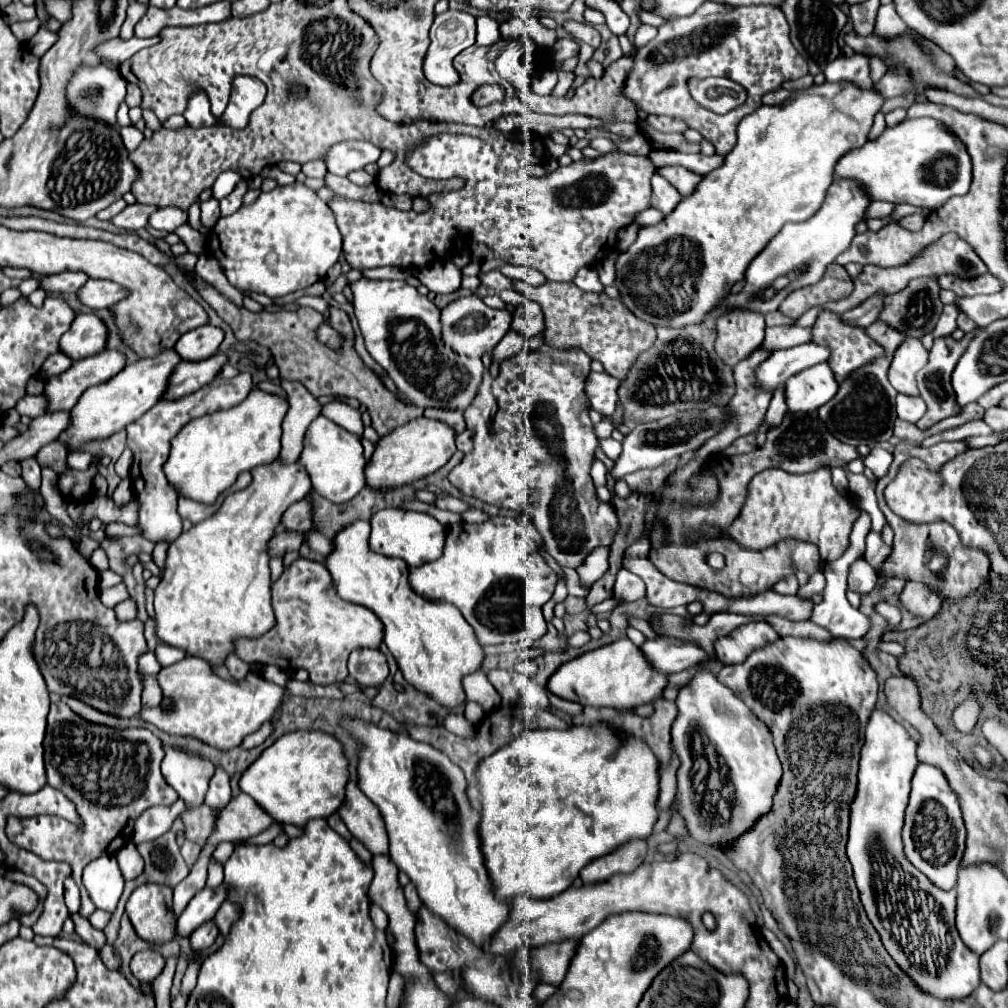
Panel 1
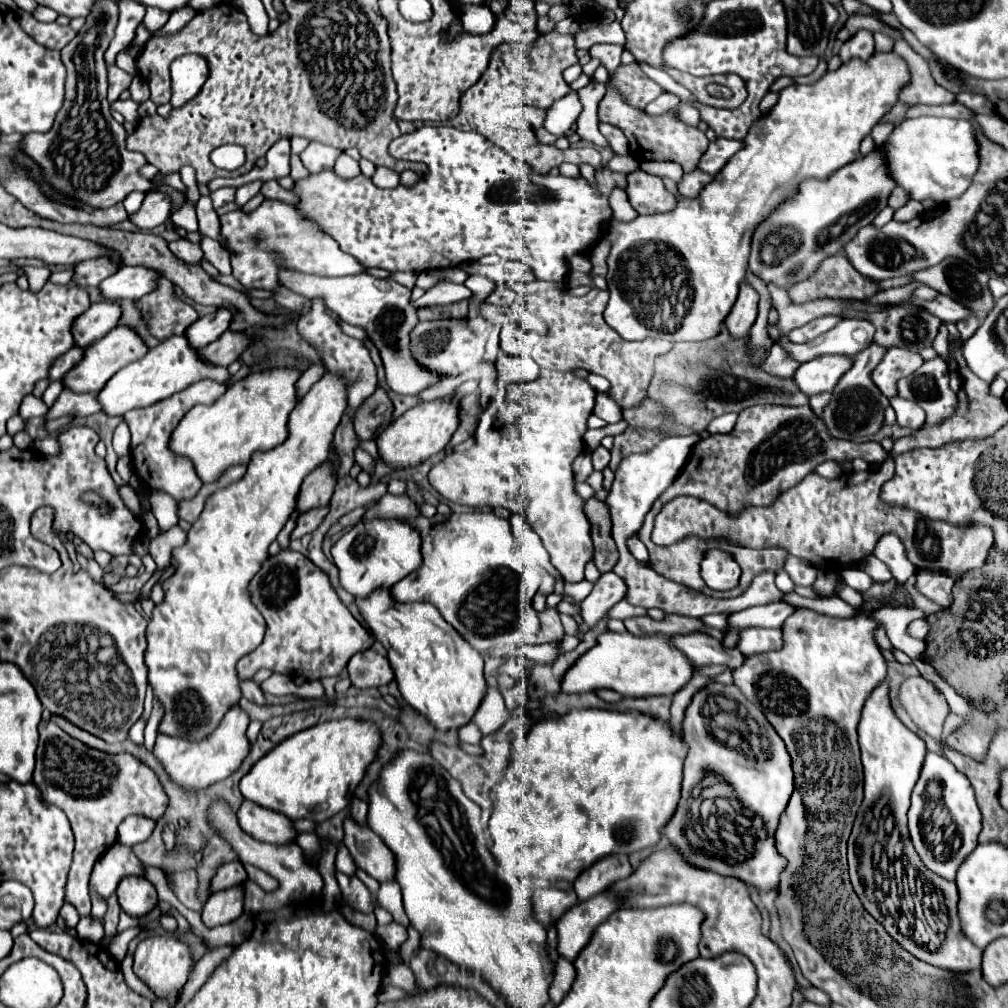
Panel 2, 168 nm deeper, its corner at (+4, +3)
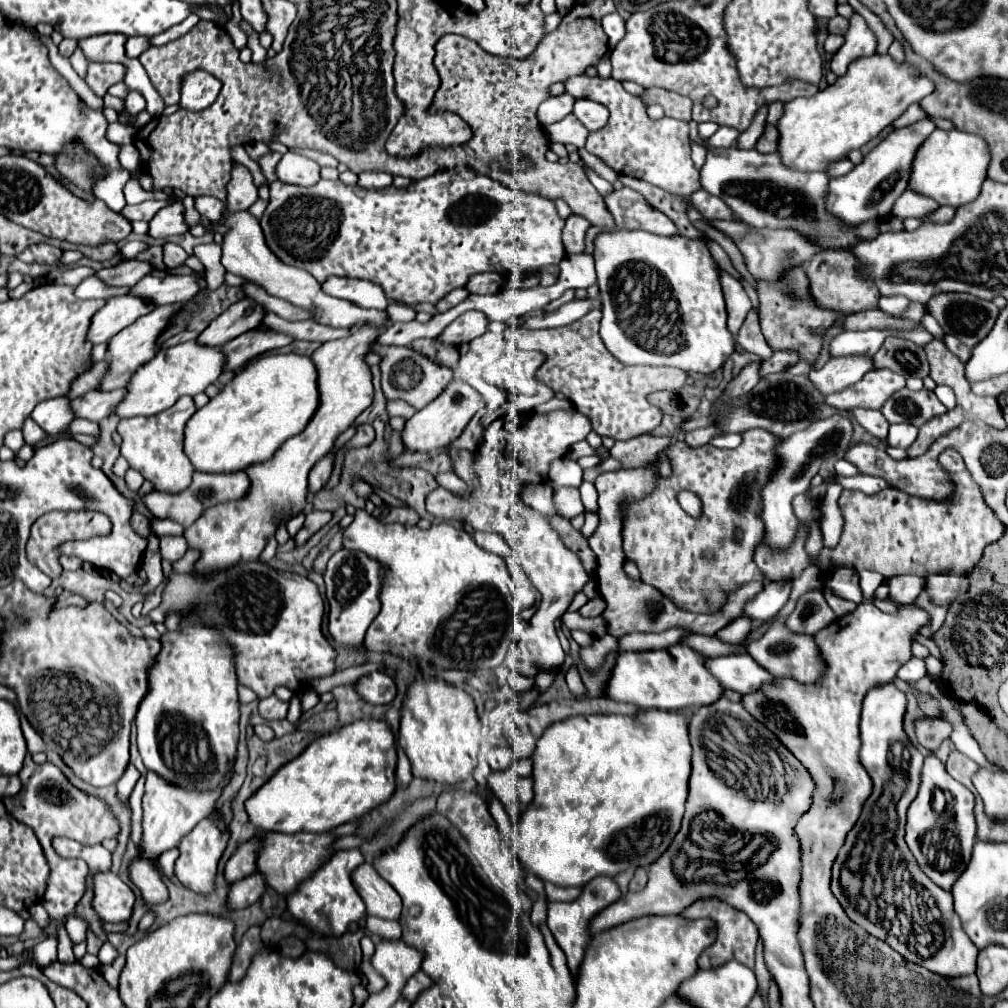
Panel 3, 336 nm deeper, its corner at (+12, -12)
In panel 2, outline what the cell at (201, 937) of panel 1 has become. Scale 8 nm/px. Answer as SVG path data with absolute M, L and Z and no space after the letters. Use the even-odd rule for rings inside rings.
M235 886L223 892L215 892L207 898L201 920L207 928L215 928L219 924L229 924L239 918L243 912L243 888Z

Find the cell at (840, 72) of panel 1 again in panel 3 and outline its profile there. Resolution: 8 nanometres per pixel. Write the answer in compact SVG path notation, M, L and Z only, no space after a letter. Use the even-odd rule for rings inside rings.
M853 15L849 19L849 31L845 33L845 43L831 59L831 71L841 77L847 71L847 65L861 57L861 55L873 55L877 49L877 39L873 31L867 27L865 19L861 15Z

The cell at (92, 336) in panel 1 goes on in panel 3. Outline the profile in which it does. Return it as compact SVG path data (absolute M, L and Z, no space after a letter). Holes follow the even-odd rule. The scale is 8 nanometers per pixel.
M133 295L109 299L105 307L95 313L89 327L89 339L95 345L105 343L113 339L113 335L117 335L121 329L135 323L137 317L143 317L153 309L155 307L149 307L149 303L141 303L141 299L133 299Z

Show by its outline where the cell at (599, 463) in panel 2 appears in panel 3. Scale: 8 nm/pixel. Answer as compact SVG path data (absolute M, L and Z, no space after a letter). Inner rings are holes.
M583 483L581 487L579 487L579 491L581 491L581 499L583 499L583 505L585 505L585 509L589 511L589 513L597 513L597 491L595 491L595 487L593 487L593 483Z

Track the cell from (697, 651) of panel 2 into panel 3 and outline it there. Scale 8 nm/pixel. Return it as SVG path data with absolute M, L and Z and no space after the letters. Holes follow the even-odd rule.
M749 655L715 657L707 661L707 667L725 689L733 689L743 695L759 691L763 685L775 681L775 677L769 675L769 671L765 671Z

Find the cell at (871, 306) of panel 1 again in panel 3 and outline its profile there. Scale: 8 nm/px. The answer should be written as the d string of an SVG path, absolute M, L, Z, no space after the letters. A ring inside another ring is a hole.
M779 351L779 353L773 353L769 359L761 361L759 377L765 377L765 375L769 375L769 373L785 371L787 365L797 363L797 361L799 361L799 357L797 357L797 353L793 353L793 351Z

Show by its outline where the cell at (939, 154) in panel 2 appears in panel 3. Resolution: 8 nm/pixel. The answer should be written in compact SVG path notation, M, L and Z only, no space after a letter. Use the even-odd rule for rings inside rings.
M935 129L915 155L909 185L927 197L933 197L939 205L961 207L977 199L977 195L981 193L981 185L987 177L989 163L991 163L991 153L981 135L957 129L949 131Z

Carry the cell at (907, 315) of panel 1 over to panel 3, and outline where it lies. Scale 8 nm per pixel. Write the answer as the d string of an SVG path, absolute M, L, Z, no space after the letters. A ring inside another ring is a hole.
M887 339L877 355L873 355L873 363L877 369L885 367L905 377L925 379L929 375L929 363L923 347L903 339Z

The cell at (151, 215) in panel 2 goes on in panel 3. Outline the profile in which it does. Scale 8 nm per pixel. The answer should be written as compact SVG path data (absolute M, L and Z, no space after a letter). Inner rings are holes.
M179 199L177 203L163 207L149 223L149 235L155 239L167 239L185 231L189 231L189 225L185 223L185 207Z

